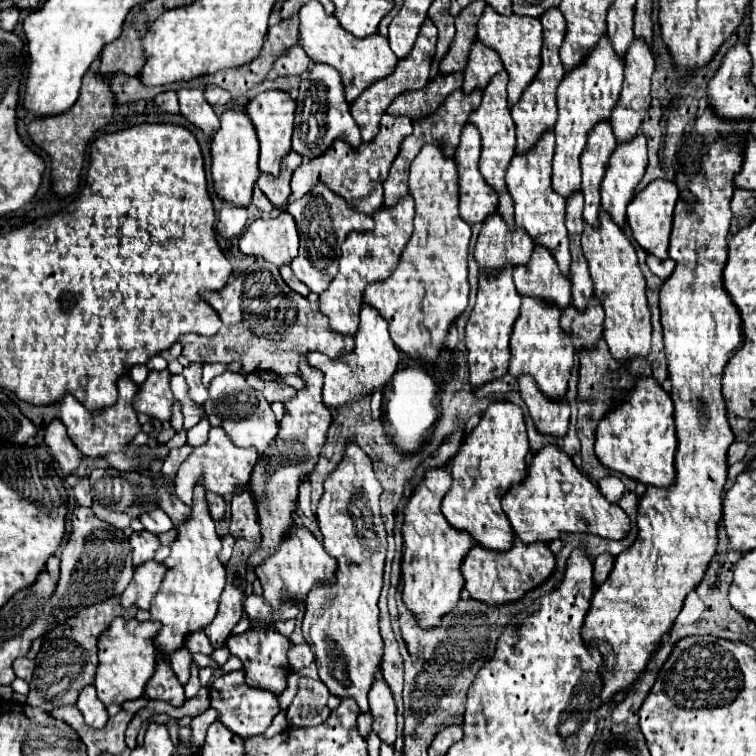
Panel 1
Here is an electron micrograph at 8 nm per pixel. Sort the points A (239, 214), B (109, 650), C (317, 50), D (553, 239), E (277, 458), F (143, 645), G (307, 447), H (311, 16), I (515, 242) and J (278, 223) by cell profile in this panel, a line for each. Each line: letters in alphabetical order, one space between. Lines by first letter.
A
B F
C H
D
E G
I
J

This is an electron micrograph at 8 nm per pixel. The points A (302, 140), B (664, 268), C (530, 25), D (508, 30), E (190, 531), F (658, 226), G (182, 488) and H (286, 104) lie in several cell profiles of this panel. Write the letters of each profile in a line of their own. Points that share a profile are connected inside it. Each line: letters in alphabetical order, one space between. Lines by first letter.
A
B
C D
E
F
G
H

